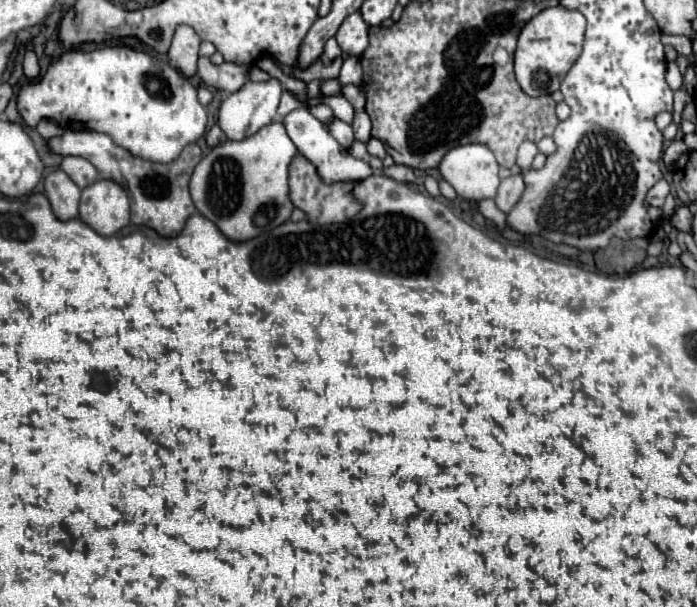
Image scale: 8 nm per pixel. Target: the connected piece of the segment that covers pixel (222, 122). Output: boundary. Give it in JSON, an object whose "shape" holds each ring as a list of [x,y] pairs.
{"shape":[[[271,78],[269,82],[251,82],[249,80],[241,90],[237,90],[235,94],[229,94],[219,108],[219,126],[221,126],[223,134],[227,136],[227,140],[231,140],[231,142],[245,140],[249,136],[253,136],[259,128],[271,124],[277,116],[281,92],[283,90],[281,90],[279,80]]]}

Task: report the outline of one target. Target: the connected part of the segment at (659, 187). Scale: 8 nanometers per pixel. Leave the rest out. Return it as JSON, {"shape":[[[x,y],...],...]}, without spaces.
{"shape":[[[659,180],[645,196],[645,206],[657,206],[661,208],[665,202],[665,196],[669,194],[669,184],[665,180]]]}

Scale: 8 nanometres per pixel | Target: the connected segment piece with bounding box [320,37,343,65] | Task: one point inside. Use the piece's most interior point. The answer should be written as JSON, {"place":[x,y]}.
{"place":[332,50]}

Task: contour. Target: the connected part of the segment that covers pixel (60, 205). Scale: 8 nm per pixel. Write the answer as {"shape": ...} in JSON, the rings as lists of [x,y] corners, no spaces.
{"shape":[[[55,170],[45,178],[45,196],[49,198],[57,220],[65,222],[77,218],[81,190],[71,182],[71,178],[63,170]]]}

